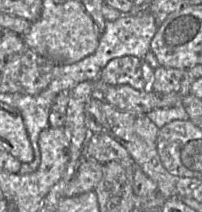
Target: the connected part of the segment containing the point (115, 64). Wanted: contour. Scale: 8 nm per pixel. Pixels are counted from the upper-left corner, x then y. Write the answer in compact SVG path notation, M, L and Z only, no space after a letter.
M136 56L112 59L102 69L98 79L109 85L130 85L136 90L145 90L146 83L141 71L142 60Z

